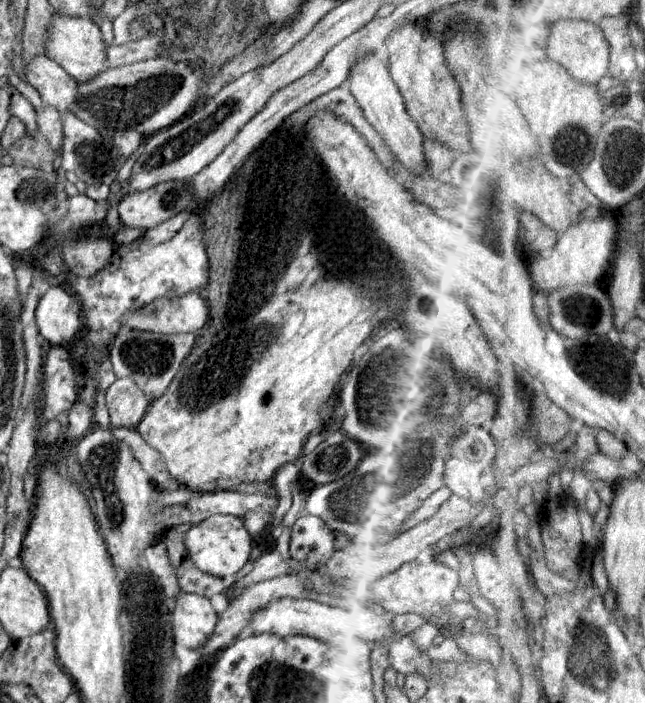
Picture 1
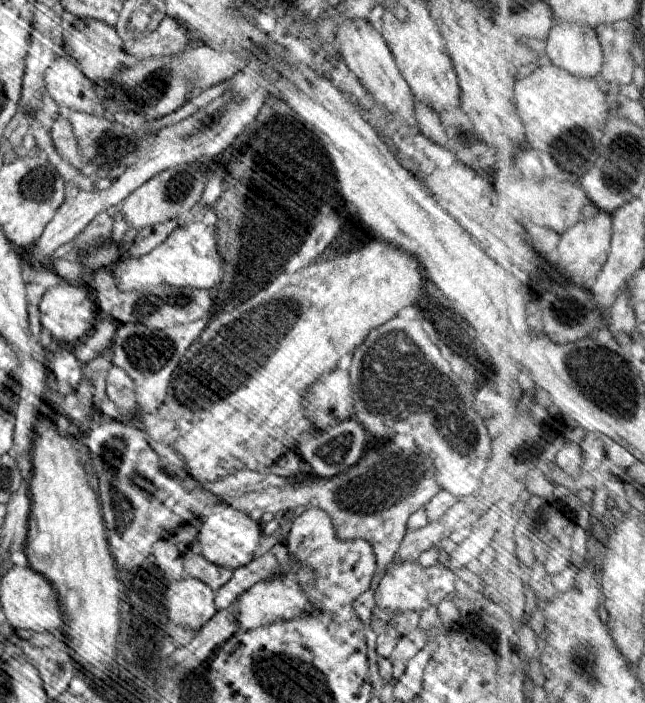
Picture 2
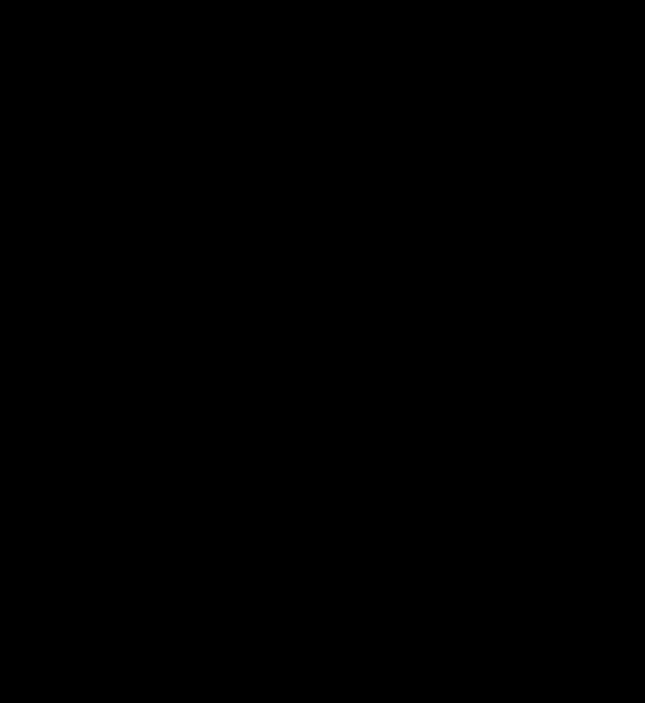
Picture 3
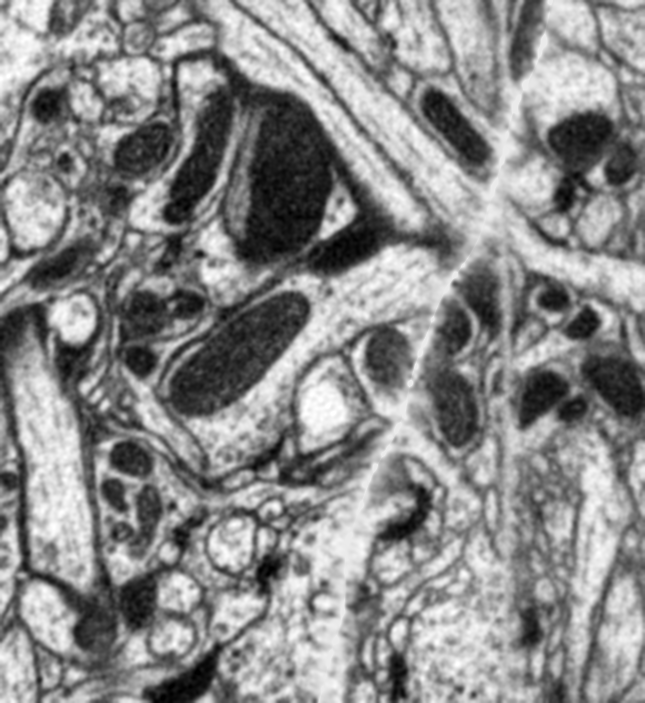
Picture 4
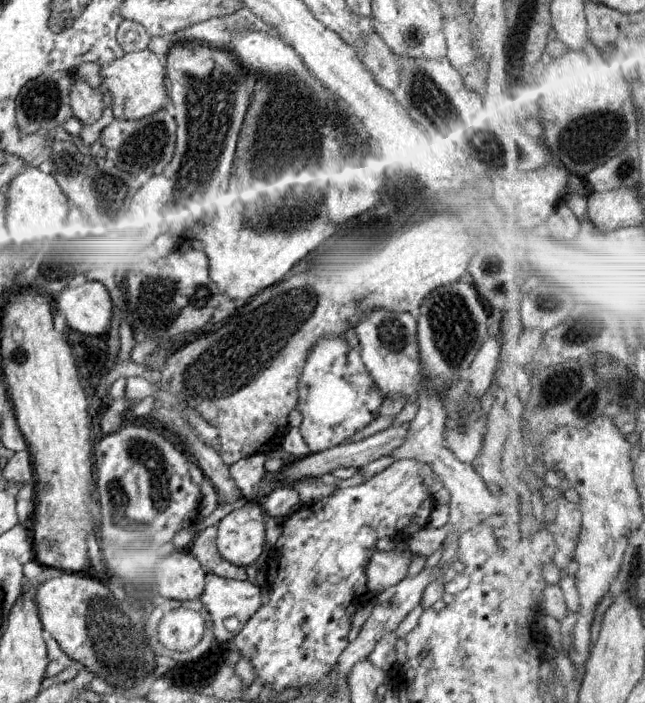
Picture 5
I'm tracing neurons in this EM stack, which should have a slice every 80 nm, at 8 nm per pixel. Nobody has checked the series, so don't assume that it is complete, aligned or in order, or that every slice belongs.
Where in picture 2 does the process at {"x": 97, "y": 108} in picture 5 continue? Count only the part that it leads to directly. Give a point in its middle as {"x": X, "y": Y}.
{"x": 66, "y": 85}

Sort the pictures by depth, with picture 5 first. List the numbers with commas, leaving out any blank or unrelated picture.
5, 4, 2, 1

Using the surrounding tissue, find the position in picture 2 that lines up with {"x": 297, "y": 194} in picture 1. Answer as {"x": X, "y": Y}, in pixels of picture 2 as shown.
{"x": 299, "y": 187}

